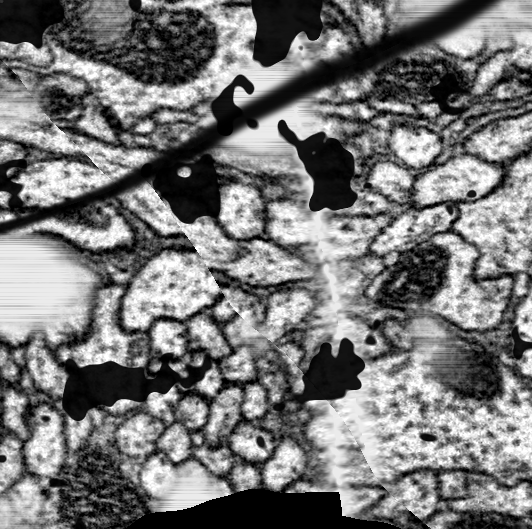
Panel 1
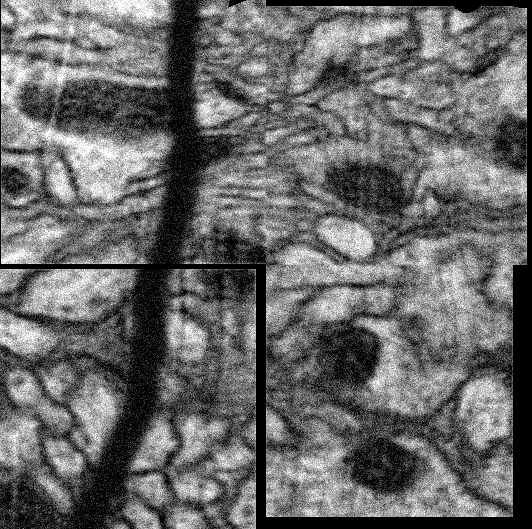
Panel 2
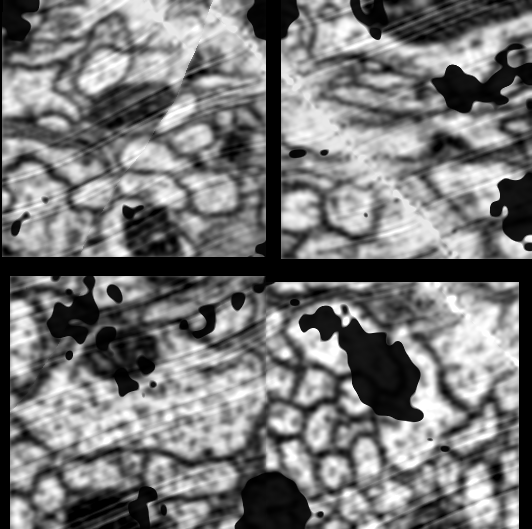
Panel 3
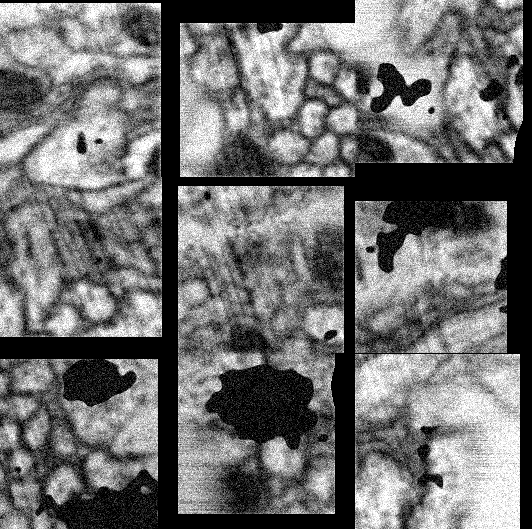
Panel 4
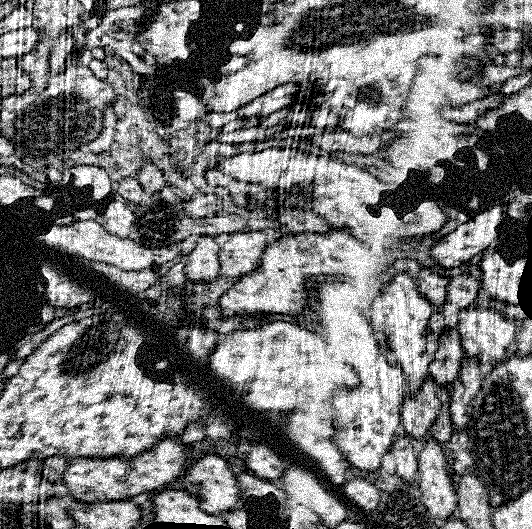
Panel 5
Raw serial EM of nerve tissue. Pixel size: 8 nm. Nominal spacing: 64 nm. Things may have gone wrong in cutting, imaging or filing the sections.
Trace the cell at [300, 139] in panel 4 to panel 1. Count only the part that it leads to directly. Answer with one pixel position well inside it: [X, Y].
[137, 438]

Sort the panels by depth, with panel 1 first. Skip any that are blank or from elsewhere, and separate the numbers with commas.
1, 3, 2, 5, 4

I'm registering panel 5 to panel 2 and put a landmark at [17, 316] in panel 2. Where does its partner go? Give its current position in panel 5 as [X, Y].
[454, 231]

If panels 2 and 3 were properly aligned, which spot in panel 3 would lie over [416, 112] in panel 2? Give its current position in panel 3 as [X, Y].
[74, 41]

